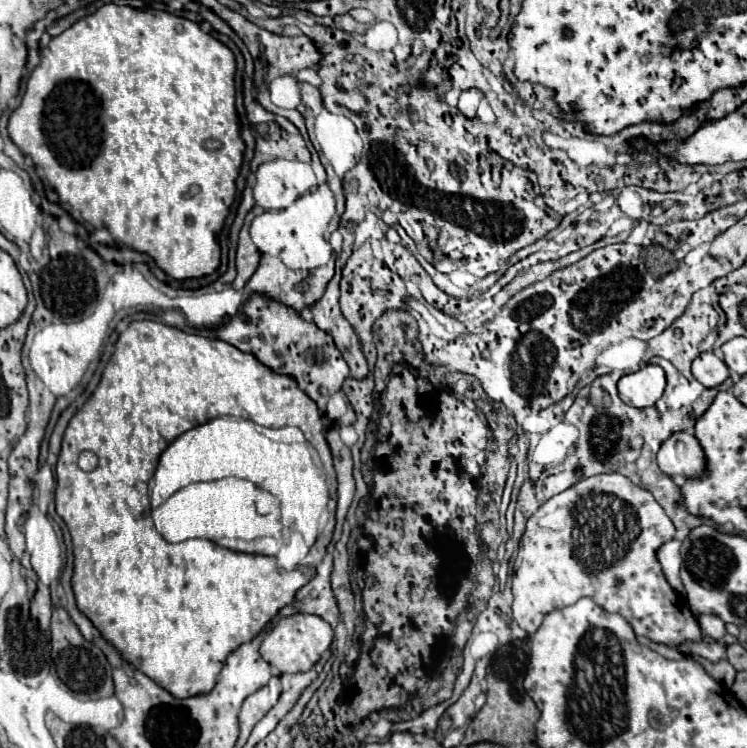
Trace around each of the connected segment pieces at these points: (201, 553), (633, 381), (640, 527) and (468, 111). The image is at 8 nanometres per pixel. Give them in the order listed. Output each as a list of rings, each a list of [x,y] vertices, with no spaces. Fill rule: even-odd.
[[[133,321],[127,331],[119,335],[115,353],[111,355],[95,393],[85,401],[83,411],[79,409],[67,425],[55,476],[56,512],[67,523],[73,539],[73,591],[77,607],[93,621],[101,635],[109,639],[109,643],[113,643],[129,663],[133,663],[133,667],[139,667],[141,673],[149,675],[181,699],[211,691],[225,657],[241,643],[253,639],[281,607],[293,601],[295,591],[314,577],[315,565],[325,557],[325,547],[329,545],[335,527],[335,519],[329,519],[319,535],[319,519],[331,499],[327,487],[336,487],[337,481],[317,403],[299,389],[293,377],[275,373],[253,353],[245,353],[221,339],[187,335],[177,327],[169,327],[159,321]],[[253,421],[275,429],[295,425],[303,431],[305,441],[271,441],[257,431]],[[81,451],[93,451],[97,455],[97,469],[89,473],[79,469],[77,459]],[[153,471],[155,487],[151,491],[149,505],[147,481],[153,477]],[[225,477],[247,479],[277,497],[281,505],[283,529],[287,533],[301,533],[307,547],[317,541],[297,567],[285,571],[273,567],[273,557],[263,557],[279,553],[281,541],[271,537],[253,541],[217,539],[217,545],[209,539],[189,539],[173,545],[157,533],[153,519],[149,517],[151,507],[157,509],[173,493],[191,483],[219,481]],[[293,571],[303,571],[301,575],[305,577],[295,577]]]
[[[645,365],[643,369],[623,375],[619,379],[619,397],[631,407],[651,407],[663,395],[665,371],[659,365]]]
[[[607,473],[581,479],[563,493],[545,501],[529,519],[519,543],[519,553],[513,563],[513,619],[521,629],[533,635],[543,617],[565,605],[573,605],[581,597],[591,597],[609,613],[619,613],[635,629],[635,635],[645,635],[651,641],[679,647],[685,641],[701,641],[701,629],[689,607],[677,605],[679,595],[667,583],[657,551],[663,543],[675,537],[675,525],[655,501],[655,497],[631,483],[625,475]]]
[[[469,89],[469,91],[463,91],[461,97],[459,97],[459,111],[465,115],[465,117],[475,117],[475,111],[477,111],[477,105],[479,105],[479,99],[481,99],[481,91],[479,89]]]

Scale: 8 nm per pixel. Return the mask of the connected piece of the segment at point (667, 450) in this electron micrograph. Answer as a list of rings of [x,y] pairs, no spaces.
[[[673,433],[657,453],[659,469],[669,477],[701,479],[707,473],[707,457],[695,435]]]

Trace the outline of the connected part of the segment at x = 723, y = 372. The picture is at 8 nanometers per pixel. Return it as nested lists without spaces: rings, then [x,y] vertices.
[[[713,351],[701,353],[693,361],[691,369],[693,369],[695,379],[705,387],[719,387],[729,377],[729,369],[727,369],[725,361],[719,359]]]

